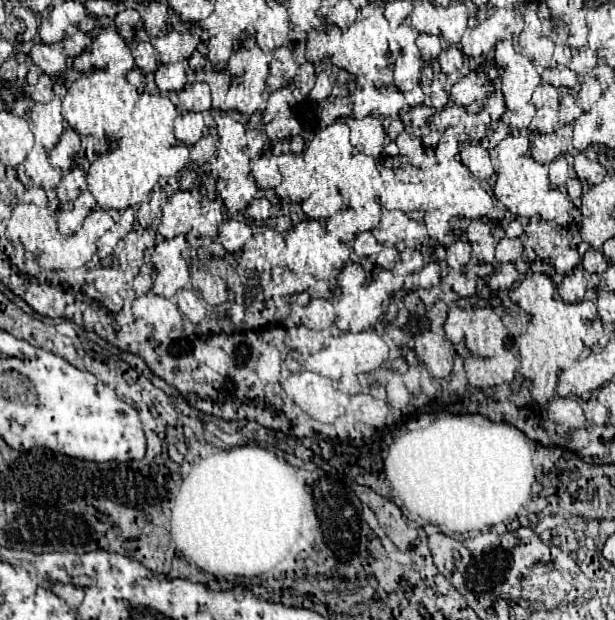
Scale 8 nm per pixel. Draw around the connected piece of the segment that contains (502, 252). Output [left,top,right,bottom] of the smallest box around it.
[495,239,523,263]

